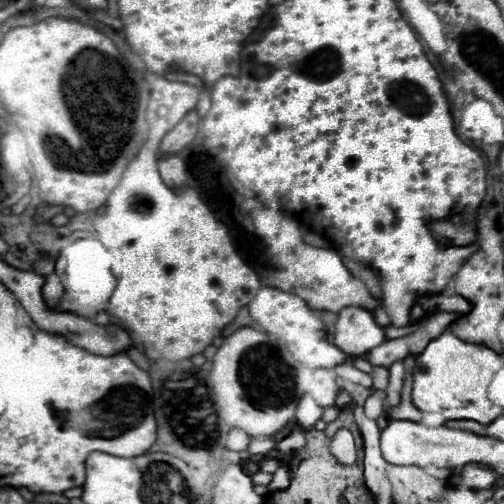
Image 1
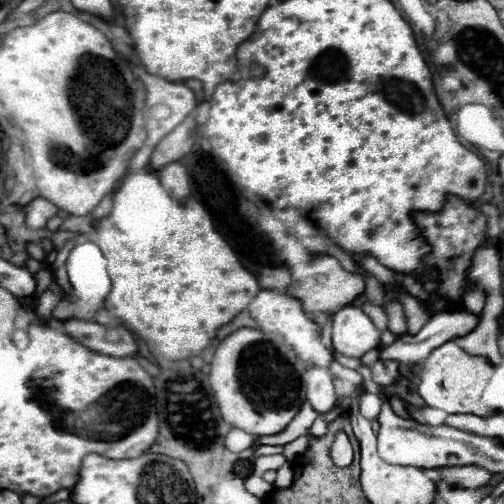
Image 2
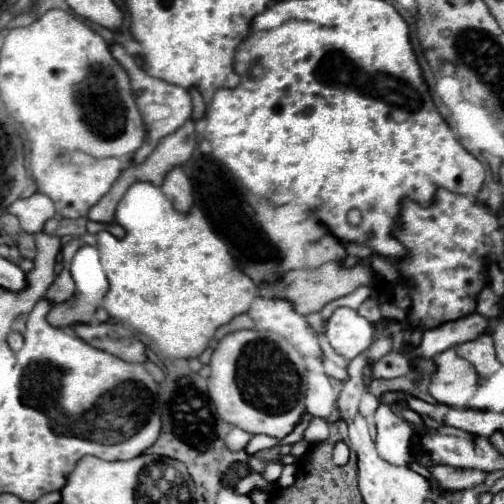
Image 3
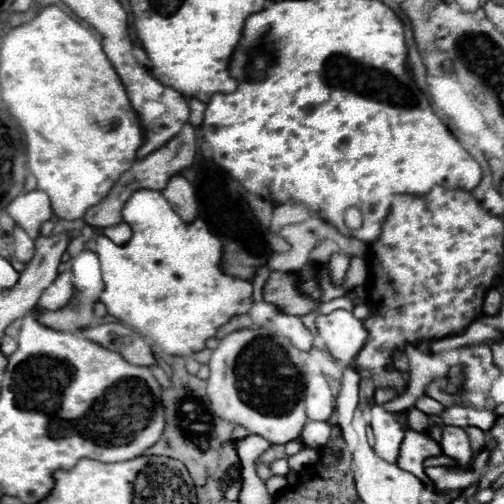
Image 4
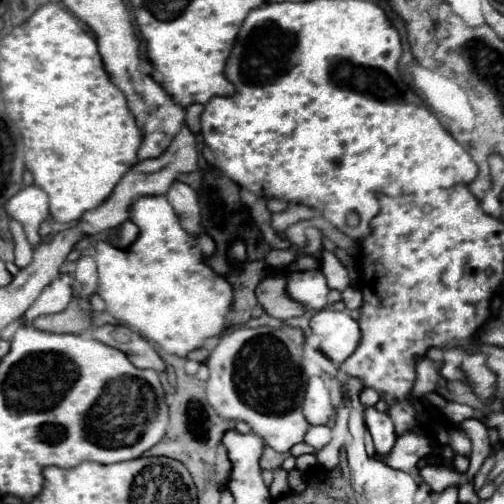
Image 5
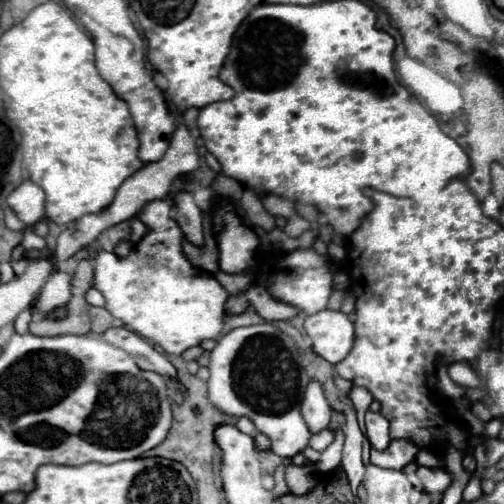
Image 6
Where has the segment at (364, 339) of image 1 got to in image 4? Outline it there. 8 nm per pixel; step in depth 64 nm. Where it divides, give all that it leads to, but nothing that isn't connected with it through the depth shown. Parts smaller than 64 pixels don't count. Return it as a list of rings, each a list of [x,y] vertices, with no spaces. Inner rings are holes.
[[[334,310],[330,314],[320,314],[316,318],[318,334],[324,338],[326,348],[338,362],[352,362],[358,350],[364,346],[368,332],[362,320],[354,318],[348,310]]]

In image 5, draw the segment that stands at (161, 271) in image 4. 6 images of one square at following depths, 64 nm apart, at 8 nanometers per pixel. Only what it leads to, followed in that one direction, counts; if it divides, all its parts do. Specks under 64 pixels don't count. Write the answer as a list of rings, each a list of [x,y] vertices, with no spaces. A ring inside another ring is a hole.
[[[149,196],[139,198],[130,208],[130,220],[140,228],[140,234],[126,250],[114,248],[106,242],[96,244],[94,260],[98,266],[98,294],[106,302],[106,312],[116,320],[128,324],[142,338],[154,340],[154,344],[158,344],[164,352],[186,356],[188,352],[200,348],[206,338],[222,334],[224,316],[234,302],[228,280],[204,264],[204,256],[214,254],[214,242],[204,230],[200,236],[184,232],[178,216],[170,210],[166,200],[149,200]]]

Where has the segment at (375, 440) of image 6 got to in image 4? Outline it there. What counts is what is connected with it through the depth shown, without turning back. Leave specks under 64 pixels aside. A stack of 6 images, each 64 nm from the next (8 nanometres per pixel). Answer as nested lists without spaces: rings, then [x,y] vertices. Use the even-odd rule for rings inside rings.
[[[378,404],[372,406],[372,422],[370,422],[370,426],[372,426],[374,436],[376,436],[374,452],[386,462],[396,462],[398,448],[400,448],[400,442],[404,438],[406,426],[402,426],[392,412],[386,412]]]

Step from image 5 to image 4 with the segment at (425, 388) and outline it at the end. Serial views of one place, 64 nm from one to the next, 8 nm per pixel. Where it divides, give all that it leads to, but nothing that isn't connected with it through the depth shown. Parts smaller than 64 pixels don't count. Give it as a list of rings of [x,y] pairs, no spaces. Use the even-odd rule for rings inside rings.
[[[408,346],[406,356],[408,356],[408,362],[410,362],[410,384],[404,390],[404,394],[400,394],[396,398],[396,402],[386,402],[382,406],[388,412],[404,412],[404,410],[412,408],[414,402],[420,396],[424,396],[428,384],[434,378],[446,378],[448,372],[450,372],[446,356],[442,356],[442,354],[428,356],[420,348]]]

